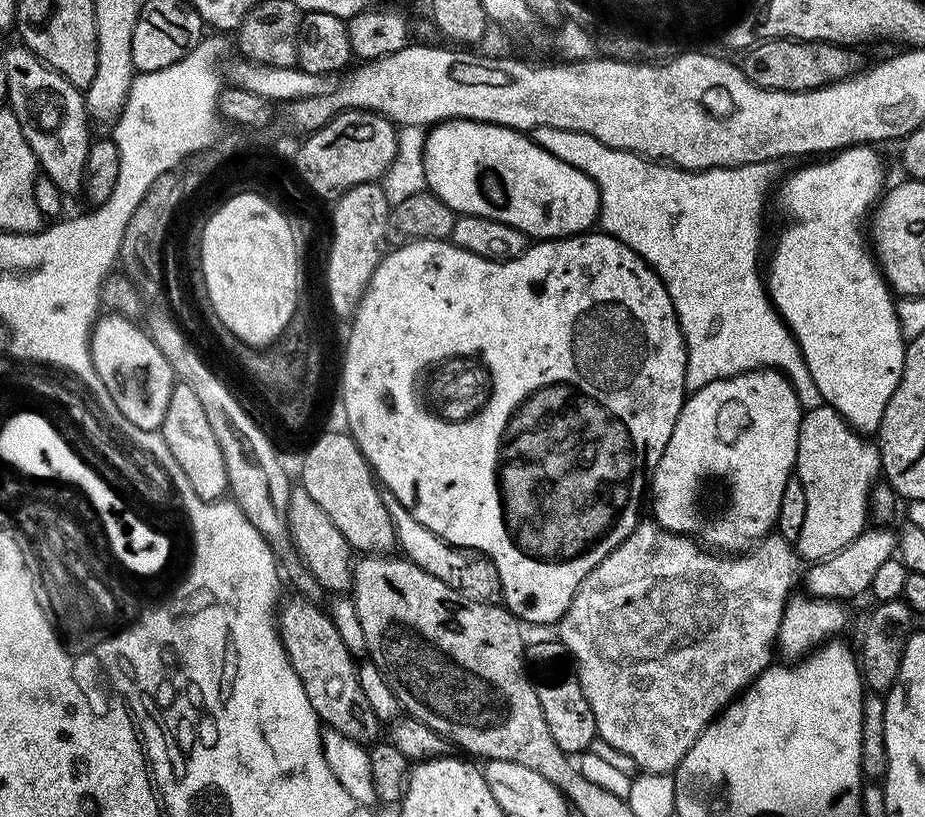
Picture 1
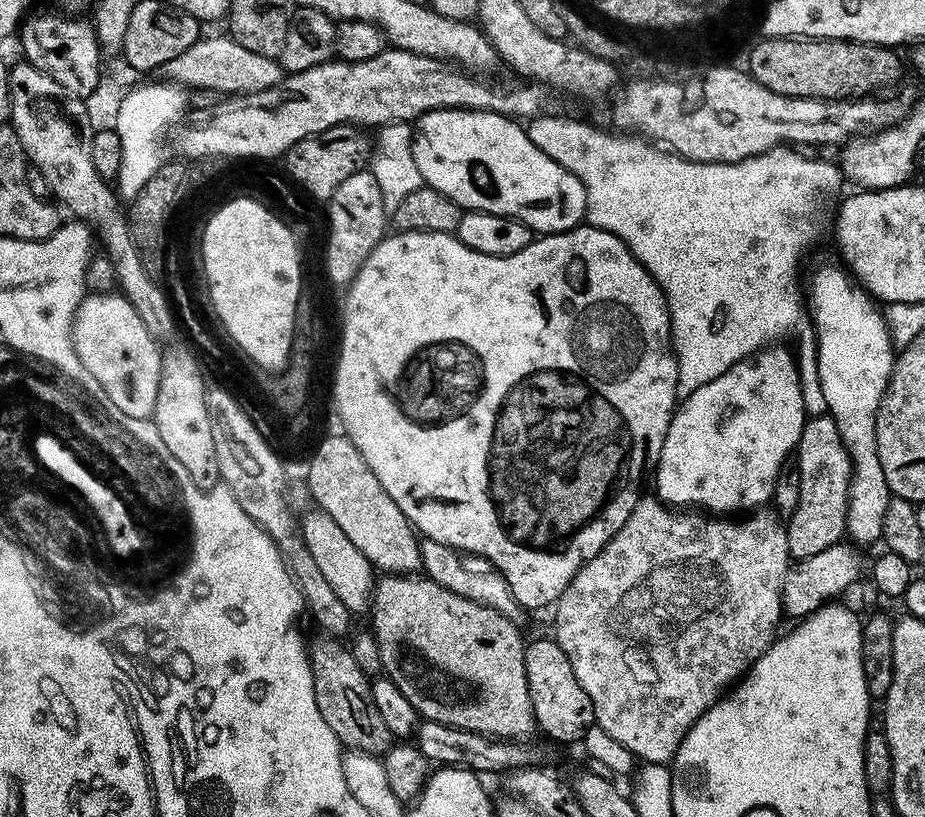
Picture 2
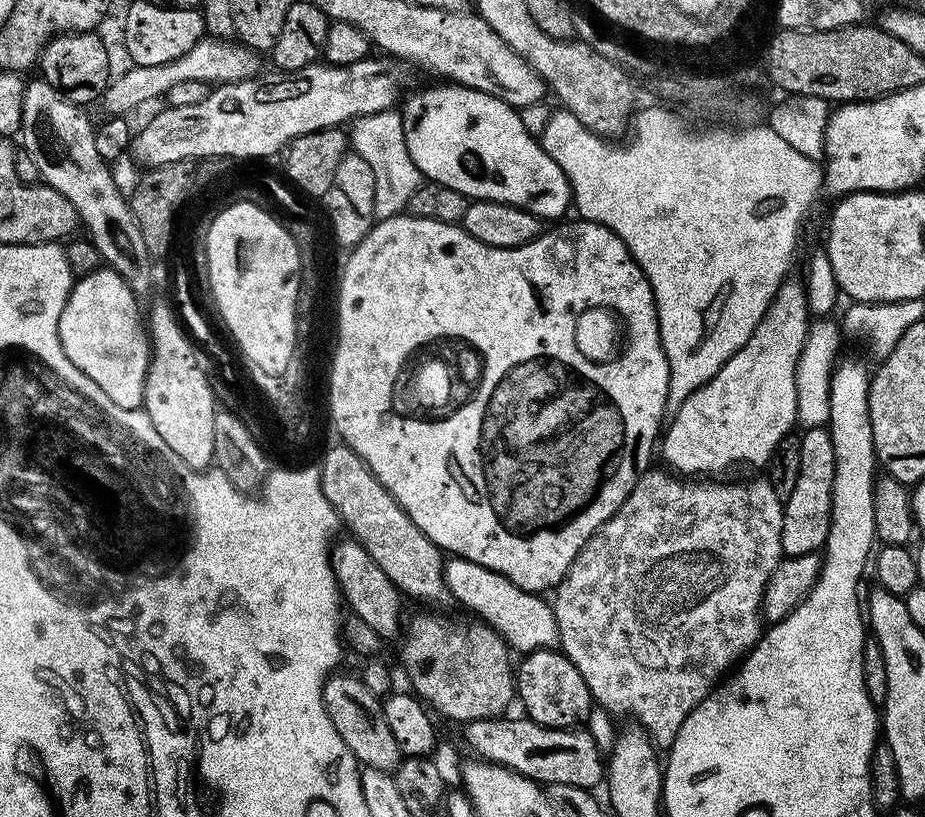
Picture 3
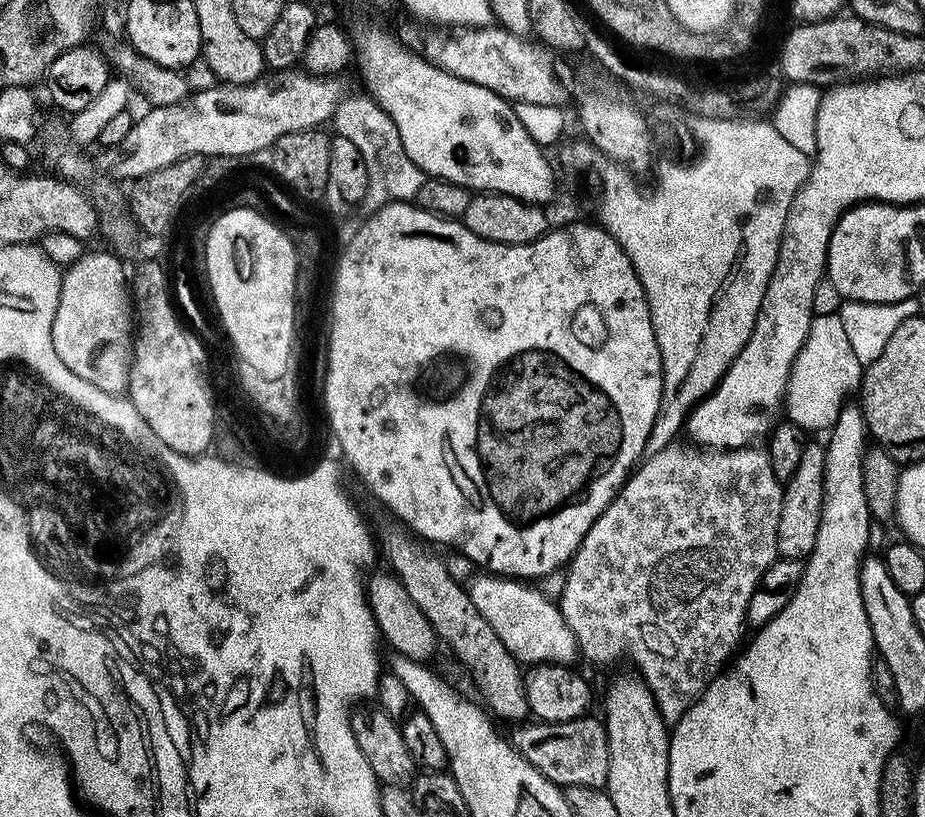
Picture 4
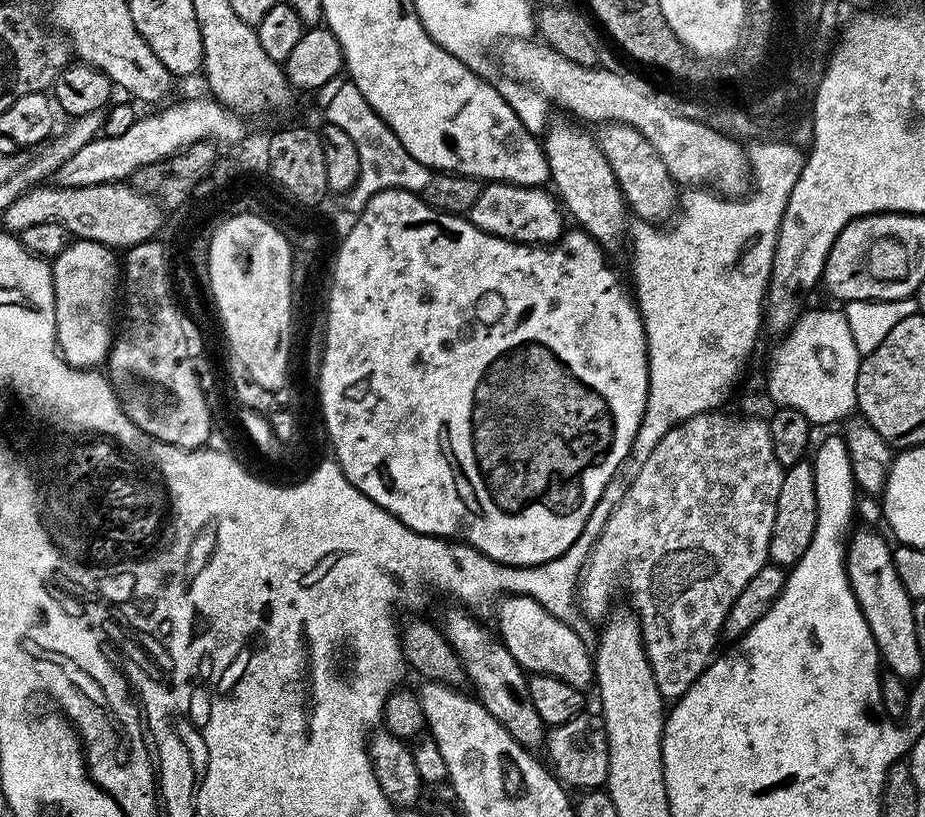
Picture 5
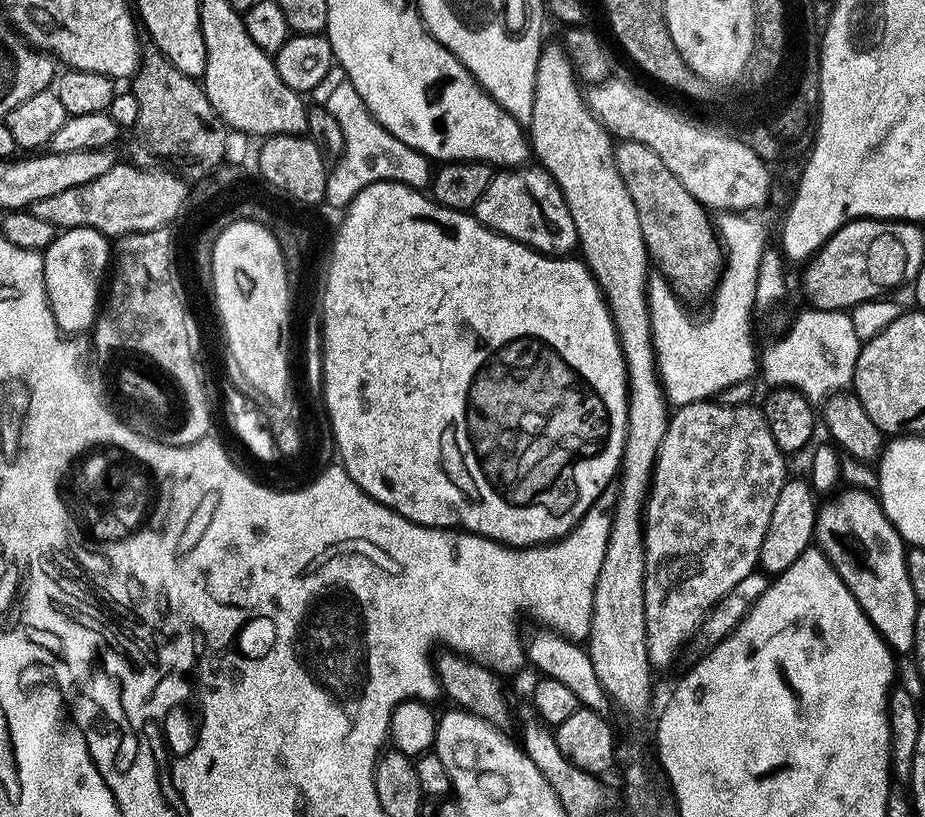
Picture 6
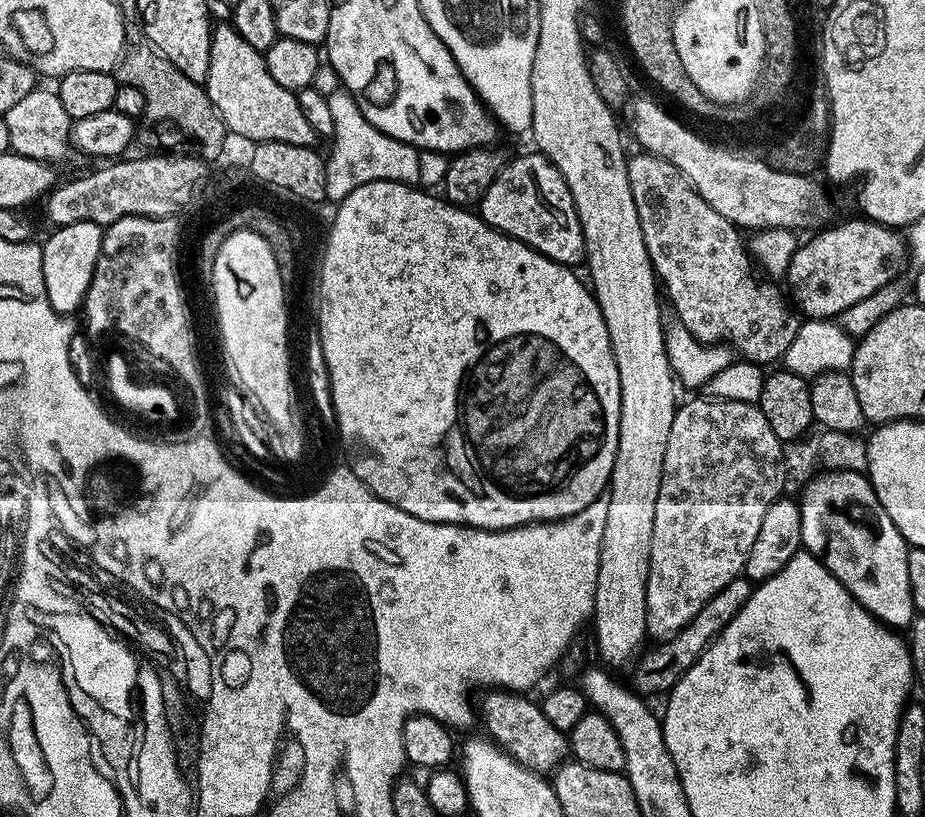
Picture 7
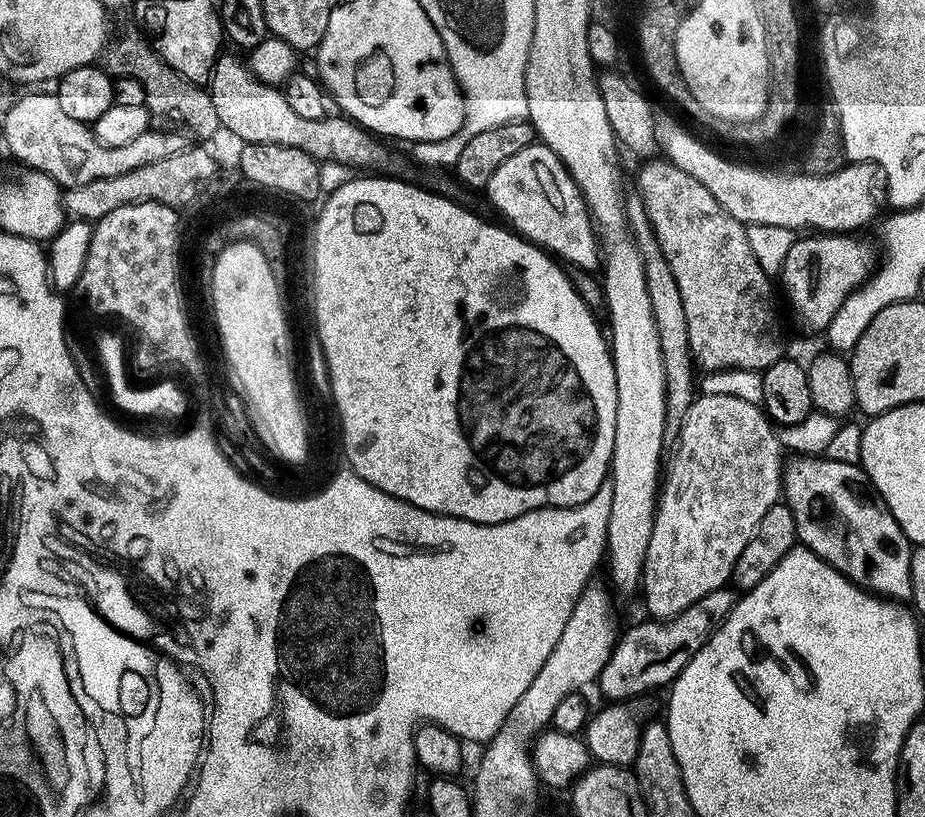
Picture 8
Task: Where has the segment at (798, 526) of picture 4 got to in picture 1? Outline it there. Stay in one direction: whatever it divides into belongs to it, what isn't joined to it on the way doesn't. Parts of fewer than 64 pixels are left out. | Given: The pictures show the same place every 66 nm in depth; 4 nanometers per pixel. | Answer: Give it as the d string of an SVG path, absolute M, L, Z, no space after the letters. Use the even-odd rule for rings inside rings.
M821 402L816 408L809 408L801 415L794 469L794 475L806 490L806 518L802 518L802 530L798 530L798 538L794 541L795 555L801 561L815 562L830 558L838 554L838 550L850 546L850 542L854 542L854 538L858 538L858 534L869 527L872 490L881 470L879 447L868 440L871 439L850 427L842 414L826 403Z

